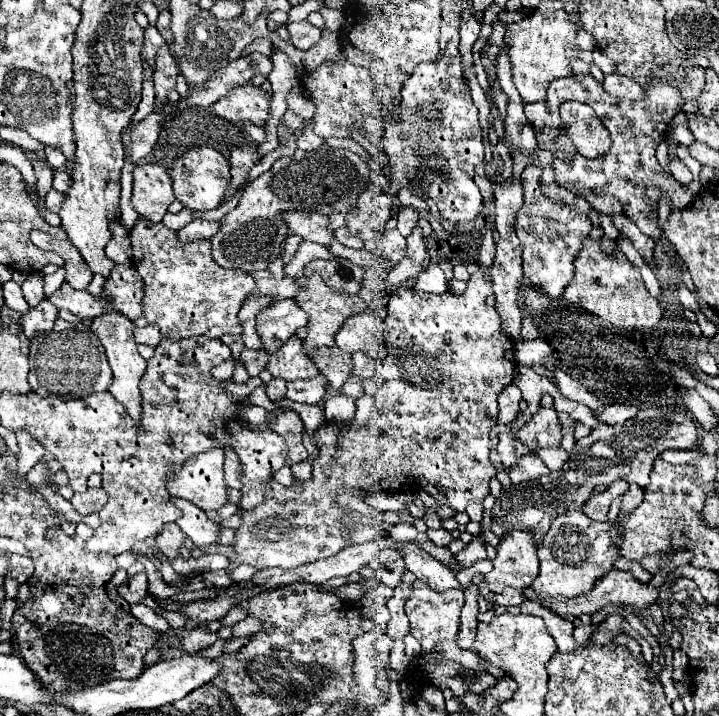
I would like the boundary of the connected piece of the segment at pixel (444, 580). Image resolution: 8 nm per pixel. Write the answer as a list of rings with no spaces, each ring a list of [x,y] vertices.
[[[395,544],[395,550],[399,550],[399,554],[405,560],[405,568],[409,572],[413,572],[419,580],[427,582],[435,592],[445,592],[451,588],[463,588],[455,574],[445,566],[439,564],[435,558],[431,558],[427,552],[423,552],[419,546],[415,544]]]

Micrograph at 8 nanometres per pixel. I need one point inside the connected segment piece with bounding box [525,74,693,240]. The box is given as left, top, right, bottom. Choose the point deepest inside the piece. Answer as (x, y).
(630, 173)

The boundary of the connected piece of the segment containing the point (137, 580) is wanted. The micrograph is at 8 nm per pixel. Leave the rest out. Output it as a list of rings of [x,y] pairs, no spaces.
[[[135,574],[131,576],[125,584],[117,588],[117,592],[129,602],[129,604],[139,604],[147,596],[147,576],[145,574]]]

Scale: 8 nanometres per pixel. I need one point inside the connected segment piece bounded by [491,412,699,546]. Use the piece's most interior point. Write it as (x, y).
(626, 452)

